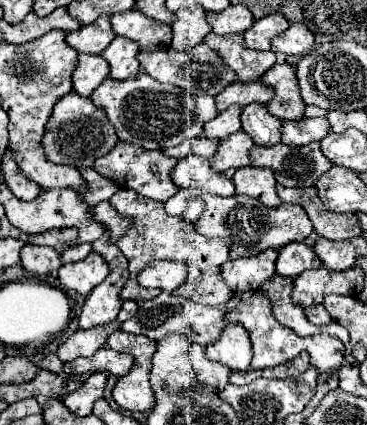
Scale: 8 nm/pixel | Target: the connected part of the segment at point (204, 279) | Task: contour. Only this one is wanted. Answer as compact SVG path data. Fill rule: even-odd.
M120 188L112 198L112 206L118 210L118 214L128 216L132 226L124 232L124 236L116 242L116 246L124 252L128 258L128 282L122 290L122 300L152 300L158 296L158 290L142 288L136 282L136 274L140 268L144 268L152 260L180 260L188 266L188 278L186 282L176 290L176 294L182 294L188 300L194 300L204 306L220 306L226 304L232 298L232 290L226 286L226 282L220 278L220 266L230 258L230 248L226 242L220 242L220 238L204 238L196 234L194 226L184 220L184 216L170 216L164 210L162 202L142 198L134 190Z

